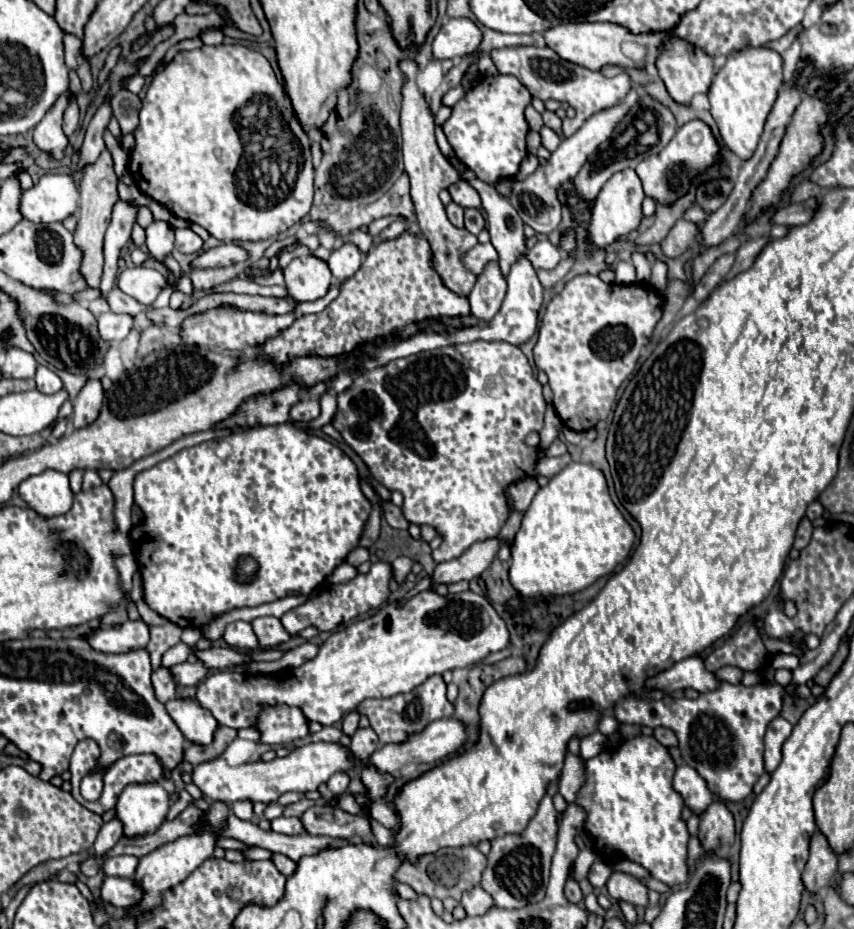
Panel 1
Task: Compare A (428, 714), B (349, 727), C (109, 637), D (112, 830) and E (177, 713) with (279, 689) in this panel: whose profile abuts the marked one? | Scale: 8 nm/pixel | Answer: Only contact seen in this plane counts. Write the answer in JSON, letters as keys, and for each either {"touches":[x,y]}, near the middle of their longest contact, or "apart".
{"A":{"touches":[399,693]},"B":{"touches":[347,713]},"C":"apart","D":"apart","E":{"touches":[208,710]}}

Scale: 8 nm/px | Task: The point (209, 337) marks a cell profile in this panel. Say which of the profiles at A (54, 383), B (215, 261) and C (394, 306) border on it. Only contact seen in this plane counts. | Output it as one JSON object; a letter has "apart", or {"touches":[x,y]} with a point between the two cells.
{"A":"apart","B":"apart","C":{"touches":[300,317]}}

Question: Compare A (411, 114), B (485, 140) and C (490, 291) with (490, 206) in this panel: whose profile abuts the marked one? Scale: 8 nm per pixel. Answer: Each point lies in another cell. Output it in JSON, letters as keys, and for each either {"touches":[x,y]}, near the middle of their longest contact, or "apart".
{"A":{"touches":[454,168]},"B":{"touches":[471,169]},"C":{"touches":[500,268]}}

